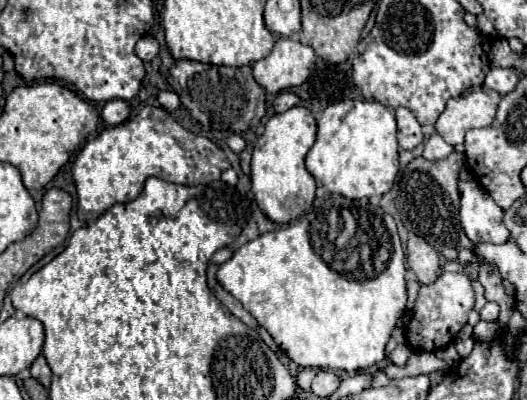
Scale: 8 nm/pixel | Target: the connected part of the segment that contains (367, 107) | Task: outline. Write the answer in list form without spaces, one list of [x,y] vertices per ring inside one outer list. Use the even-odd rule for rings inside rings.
[[[344,99],[342,102],[330,104],[322,112],[318,120],[316,142],[306,154],[306,168],[314,176],[314,180],[318,180],[332,194],[342,194],[350,200],[370,198],[374,194],[382,196],[392,188],[394,178],[398,174],[398,148],[397,123],[394,112],[390,108],[386,108],[380,102]]]

